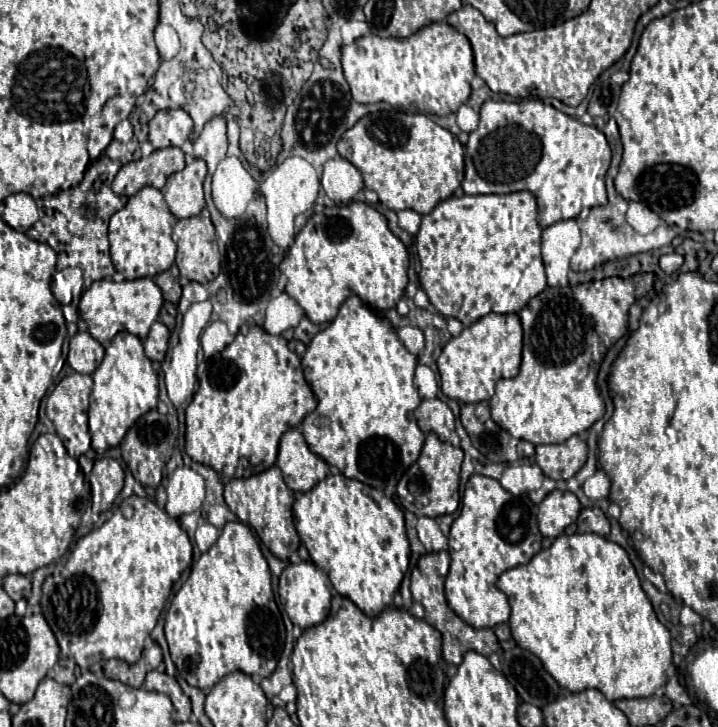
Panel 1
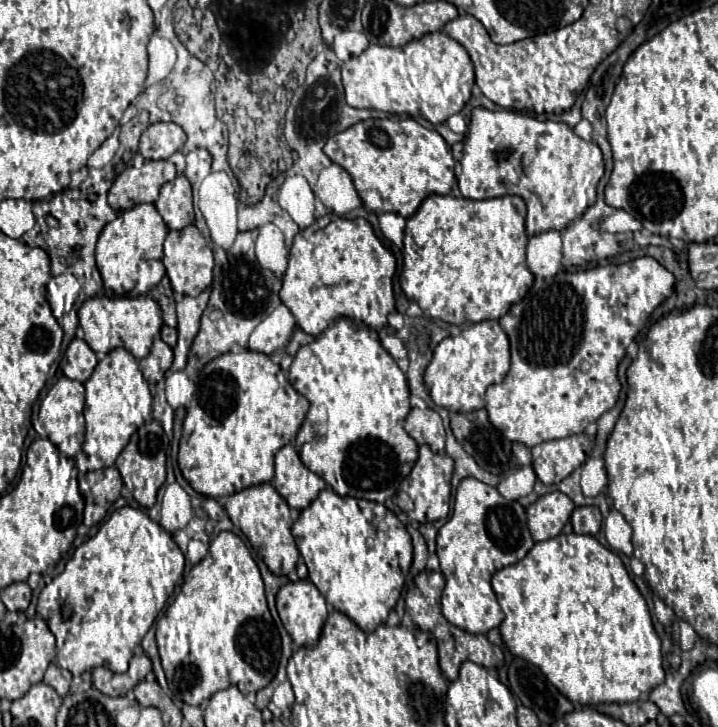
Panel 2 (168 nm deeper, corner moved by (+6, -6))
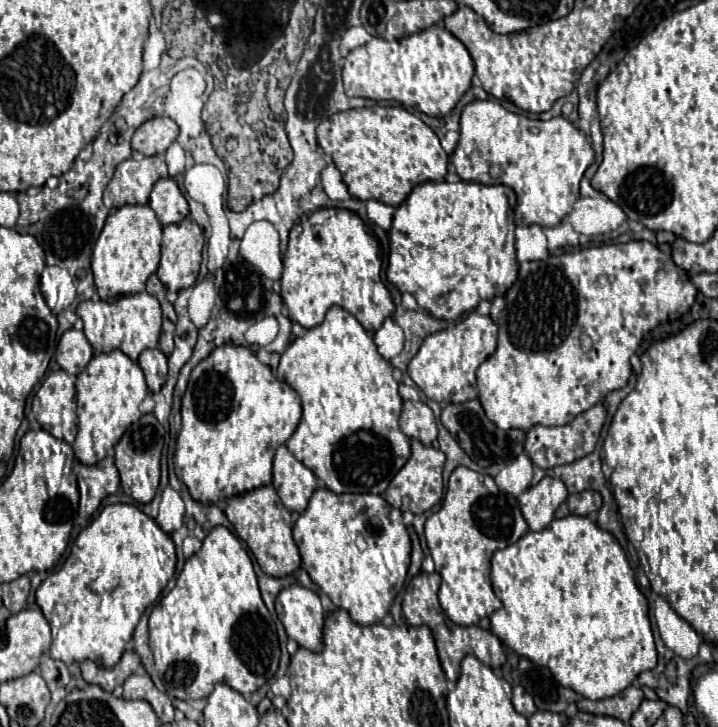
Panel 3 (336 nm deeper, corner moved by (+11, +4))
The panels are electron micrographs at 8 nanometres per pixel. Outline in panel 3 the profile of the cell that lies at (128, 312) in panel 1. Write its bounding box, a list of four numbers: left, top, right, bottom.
[77,291,163,361]

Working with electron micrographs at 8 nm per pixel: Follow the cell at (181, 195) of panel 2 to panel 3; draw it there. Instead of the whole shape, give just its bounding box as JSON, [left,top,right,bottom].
[149,177,189,225]

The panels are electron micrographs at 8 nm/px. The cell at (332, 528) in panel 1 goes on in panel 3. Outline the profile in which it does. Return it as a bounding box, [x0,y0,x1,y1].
[293,489,411,625]

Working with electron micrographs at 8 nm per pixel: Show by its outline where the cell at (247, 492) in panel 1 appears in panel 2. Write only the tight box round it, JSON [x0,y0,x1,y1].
[224,483,300,575]

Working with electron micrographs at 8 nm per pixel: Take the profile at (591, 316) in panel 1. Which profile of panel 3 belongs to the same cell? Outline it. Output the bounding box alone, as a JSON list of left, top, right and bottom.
[477,241,697,431]

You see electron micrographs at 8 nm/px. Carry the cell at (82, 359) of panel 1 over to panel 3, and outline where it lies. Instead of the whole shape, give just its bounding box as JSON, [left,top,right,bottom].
[55,329,93,375]

